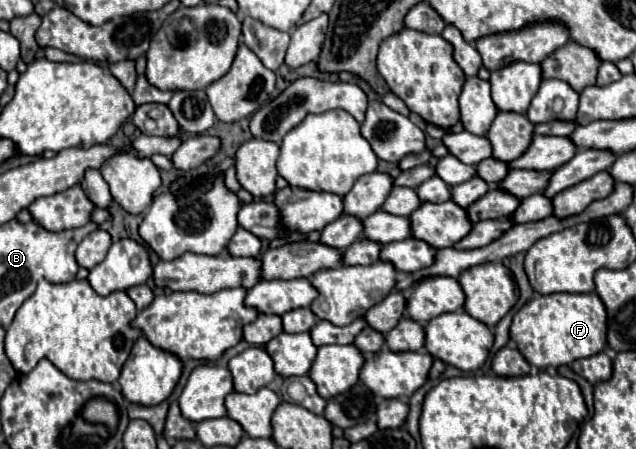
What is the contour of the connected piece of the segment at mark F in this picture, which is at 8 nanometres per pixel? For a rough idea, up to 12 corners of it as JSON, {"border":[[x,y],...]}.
{"border":[[547,294],[511,322],[531,366],[563,366],[607,346],[601,298]]}

